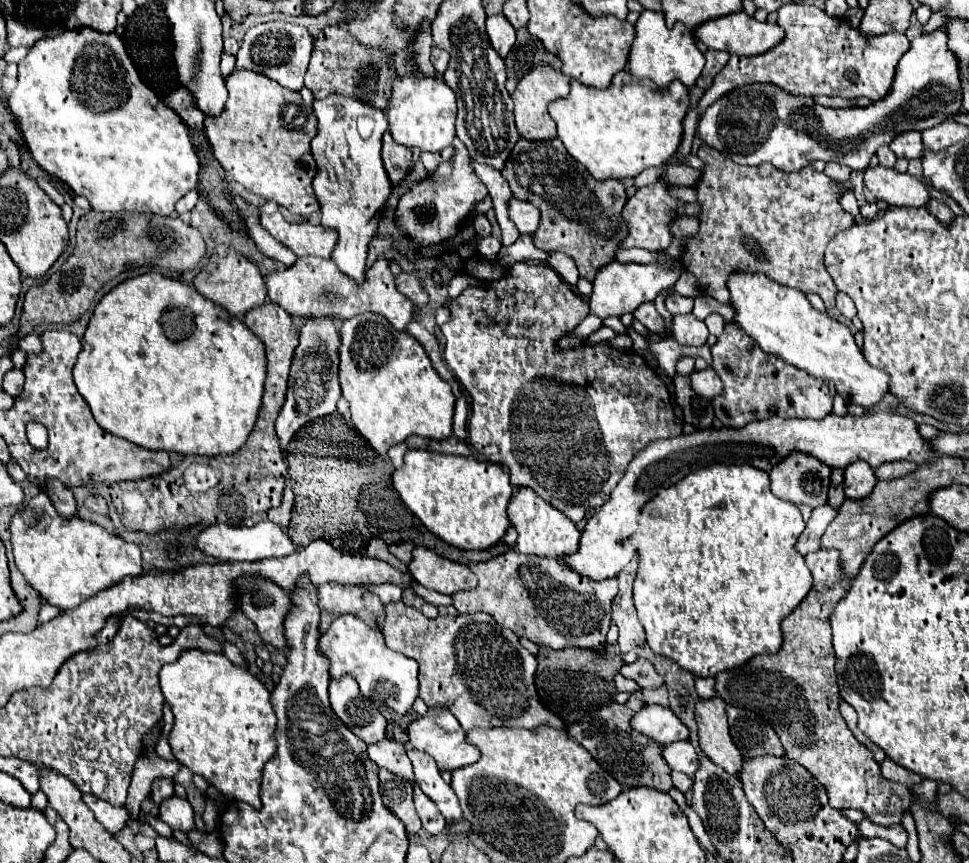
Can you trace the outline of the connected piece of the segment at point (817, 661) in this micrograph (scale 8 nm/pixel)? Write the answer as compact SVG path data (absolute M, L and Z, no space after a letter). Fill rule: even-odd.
M817 550L805 556L805 562L809 570L813 572L813 588L805 596L805 600L783 620L783 646L781 652L777 654L763 654L755 656L751 662L735 668L735 670L725 670L719 672L719 682L717 682L717 692L719 696L731 704L731 706L741 706L757 712L763 716L773 730L777 732L785 756L799 762L805 766L827 790L829 804L837 810L841 808L855 808L865 814L865 818L877 826L893 826L901 824L901 818L907 810L911 810L913 802L913 792L893 780L887 780L881 776L879 764L873 760L873 754L851 734L847 728L841 712L839 712L839 688L837 688L837 676L835 676L835 652L831 644L831 626L829 626L829 616L835 608L835 604L849 592L851 588L851 578L843 574L839 566L839 552L837 550Z

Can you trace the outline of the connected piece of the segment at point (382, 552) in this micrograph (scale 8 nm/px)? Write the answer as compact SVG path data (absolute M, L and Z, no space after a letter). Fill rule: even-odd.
M373 538L373 540L369 542L369 546L367 546L367 554L369 554L371 558L377 558L377 560L383 560L383 562L389 562L393 568L397 568L397 570L401 570L401 572L407 570L407 566L405 566L401 560L397 560L397 558L389 552L387 544L385 544L381 538Z

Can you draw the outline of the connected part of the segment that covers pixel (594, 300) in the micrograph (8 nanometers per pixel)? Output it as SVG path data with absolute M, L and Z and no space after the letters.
M611 262L611 264L607 264L605 270L599 270L593 280L593 292L591 292L591 300L589 300L591 314L597 314L599 318L607 318L607 316L619 318L625 312L633 312L643 302L653 302L663 290L673 288L677 274L679 274L679 270L665 268L659 264Z

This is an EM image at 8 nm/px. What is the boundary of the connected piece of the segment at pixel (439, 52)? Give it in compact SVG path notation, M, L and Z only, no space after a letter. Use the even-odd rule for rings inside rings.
M433 46L433 50L431 50L431 64L435 66L437 72L443 74L447 70L447 64L449 64L449 54L443 48Z

